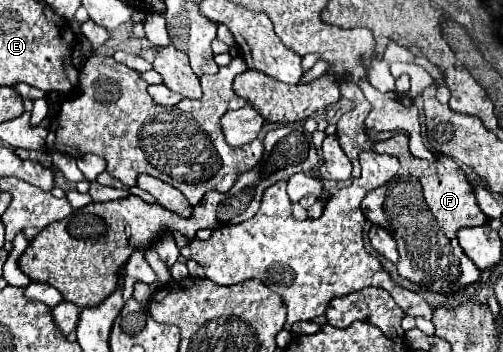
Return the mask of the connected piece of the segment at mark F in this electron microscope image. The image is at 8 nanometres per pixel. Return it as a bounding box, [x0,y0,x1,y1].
[336,81,486,295]

